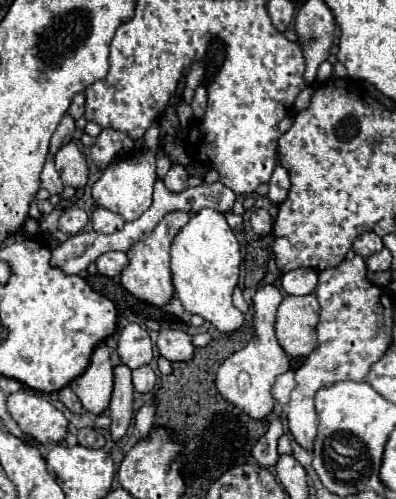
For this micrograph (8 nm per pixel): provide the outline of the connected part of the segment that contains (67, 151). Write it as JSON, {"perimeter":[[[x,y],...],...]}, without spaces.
{"perimeter":[[[73,142],[65,144],[55,154],[55,166],[65,186],[83,188],[87,184],[87,160]]]}

